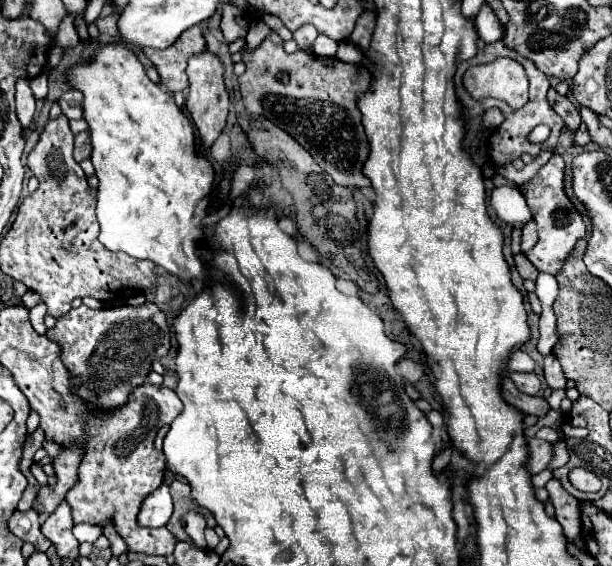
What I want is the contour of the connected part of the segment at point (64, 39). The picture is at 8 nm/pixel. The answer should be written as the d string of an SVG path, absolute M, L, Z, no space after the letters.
M65 16L61 26L59 26L59 34L57 34L56 44L62 48L73 48L79 42L76 28L73 28L73 16Z

